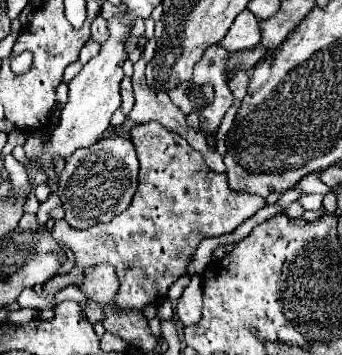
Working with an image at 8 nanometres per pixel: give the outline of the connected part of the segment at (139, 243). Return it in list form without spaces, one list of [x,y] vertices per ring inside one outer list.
[[[157,122],[137,124],[129,138],[139,158],[139,186],[131,206],[107,224],[97,224],[87,230],[75,230],[65,220],[53,224],[51,236],[63,242],[75,254],[75,268],[65,276],[55,276],[43,286],[43,292],[27,288],[19,296],[21,308],[51,308],[53,294],[83,278],[87,266],[109,262],[117,268],[121,290],[115,296],[119,308],[143,308],[167,300],[169,286],[187,272],[197,244],[205,236],[221,236],[233,232],[249,216],[261,210],[265,198],[233,192],[225,174],[215,174],[207,168],[203,156],[189,146],[185,138],[163,128]]]

